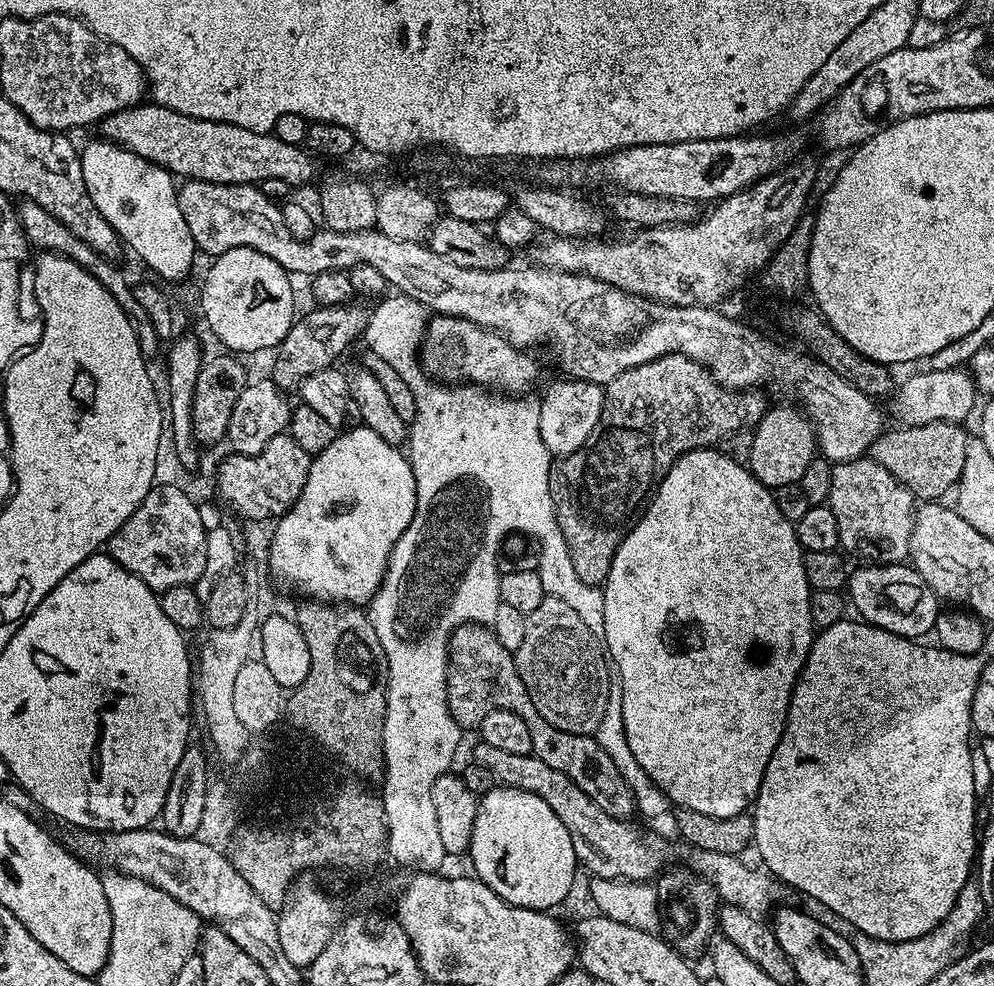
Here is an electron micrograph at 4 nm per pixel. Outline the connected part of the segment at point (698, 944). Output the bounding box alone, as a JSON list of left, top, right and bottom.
[654,866,722,958]

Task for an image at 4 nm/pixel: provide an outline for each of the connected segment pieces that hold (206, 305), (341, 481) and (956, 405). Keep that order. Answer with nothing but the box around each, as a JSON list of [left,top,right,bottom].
[[200,247,296,354],[269,426,416,606],[890,367,978,426]]

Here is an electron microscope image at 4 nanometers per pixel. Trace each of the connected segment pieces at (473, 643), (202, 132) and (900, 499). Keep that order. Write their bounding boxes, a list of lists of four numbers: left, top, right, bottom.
[[448,624,637,821],[99,102,317,186],[826,456,916,563]]

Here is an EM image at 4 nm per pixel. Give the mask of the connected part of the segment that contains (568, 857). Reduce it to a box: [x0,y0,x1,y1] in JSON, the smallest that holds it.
[474,786,578,910]

